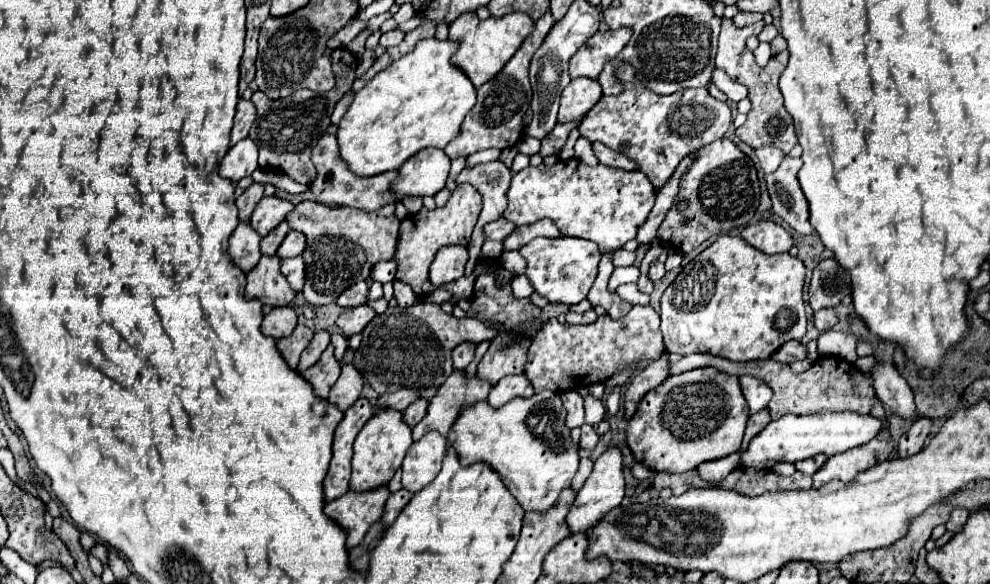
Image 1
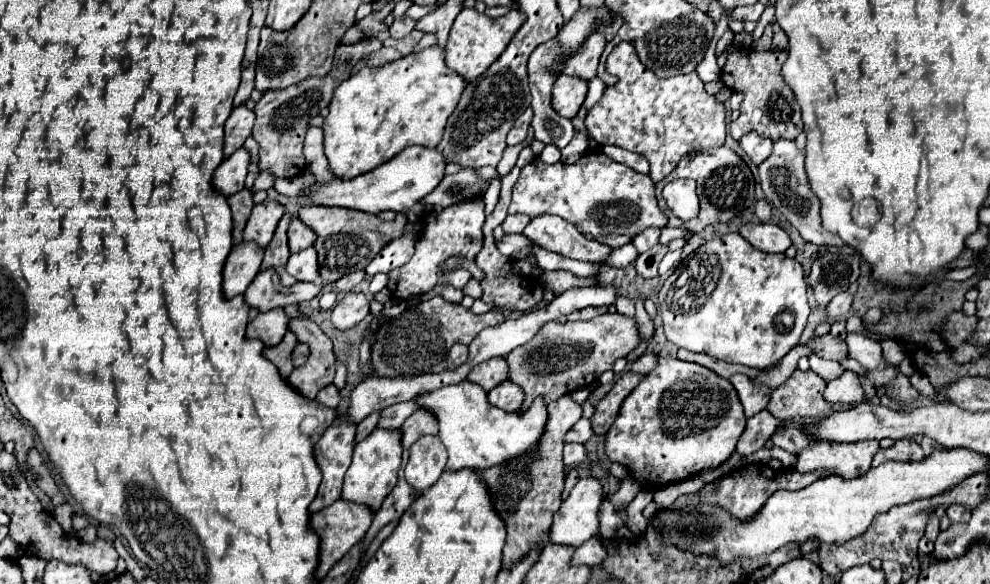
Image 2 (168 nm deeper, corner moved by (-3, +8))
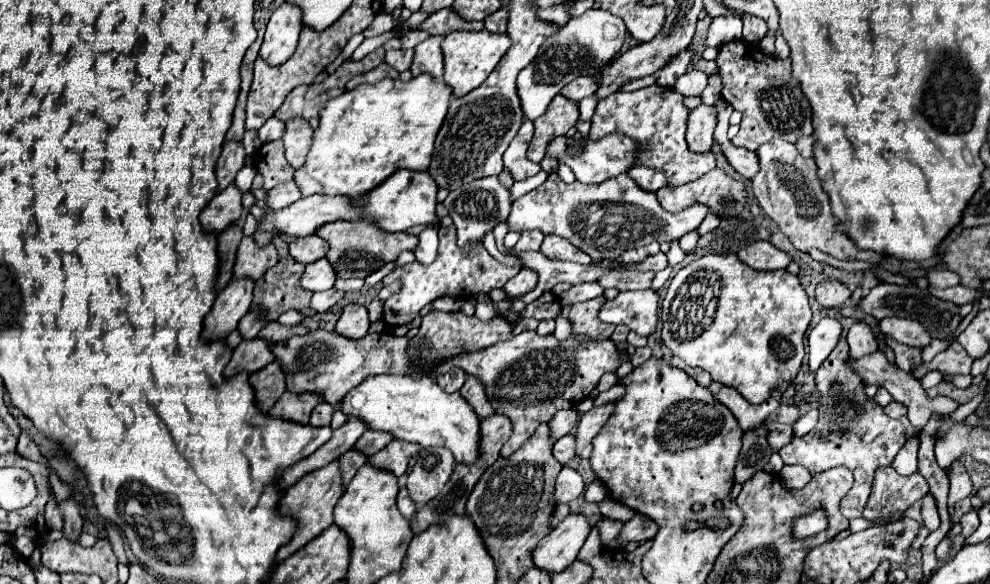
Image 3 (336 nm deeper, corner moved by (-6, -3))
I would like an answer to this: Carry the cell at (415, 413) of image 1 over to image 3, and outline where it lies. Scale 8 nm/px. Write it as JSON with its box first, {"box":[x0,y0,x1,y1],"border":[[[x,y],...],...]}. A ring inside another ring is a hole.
{"box":[354,430,392,456],"border":[[[368,430],[362,434],[362,438],[354,444],[356,450],[364,452],[366,456],[372,456],[376,452],[380,452],[384,446],[388,446],[388,442],[392,442],[392,434],[384,434],[384,432],[378,432],[378,430]]]}

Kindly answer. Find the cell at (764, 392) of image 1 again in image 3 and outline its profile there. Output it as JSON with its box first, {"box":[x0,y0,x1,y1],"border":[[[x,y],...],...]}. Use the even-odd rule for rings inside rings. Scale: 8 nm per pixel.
{"box":[716,388,780,430],"border":[[[722,388],[716,394],[716,400],[720,400],[724,406],[732,410],[742,430],[760,426],[780,406],[780,402],[774,398],[768,398],[768,402],[762,402],[760,406],[752,406],[738,390],[732,390],[732,388]]]}

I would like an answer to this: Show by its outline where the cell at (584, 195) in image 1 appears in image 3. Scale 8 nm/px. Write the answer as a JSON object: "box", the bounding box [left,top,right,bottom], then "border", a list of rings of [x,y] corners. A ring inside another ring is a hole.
{"box":[508,174,708,260],"border":[[[550,174],[548,180],[536,190],[524,194],[512,202],[512,212],[508,216],[508,226],[512,232],[524,230],[542,230],[544,234],[556,234],[570,240],[592,260],[616,260],[624,250],[648,246],[650,242],[670,242],[678,240],[690,230],[696,230],[704,216],[708,214],[706,206],[690,206],[684,212],[670,214],[662,210],[654,192],[642,190],[632,178],[620,174],[600,184],[566,184],[558,174]],[[598,202],[598,208],[588,208]],[[608,204],[608,206],[602,206]]]}

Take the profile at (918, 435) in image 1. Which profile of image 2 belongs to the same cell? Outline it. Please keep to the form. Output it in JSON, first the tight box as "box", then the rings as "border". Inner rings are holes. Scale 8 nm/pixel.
{"box":[871,441,923,467],"border":[[[897,441],[893,447],[889,449],[879,449],[877,455],[873,457],[871,467],[877,467],[879,463],[885,461],[923,461],[923,449],[915,443],[915,441]]]}

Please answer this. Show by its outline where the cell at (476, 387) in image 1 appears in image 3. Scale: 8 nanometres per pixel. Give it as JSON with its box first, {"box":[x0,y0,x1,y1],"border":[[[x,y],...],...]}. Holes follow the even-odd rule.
{"box":[370,440,422,476],"border":[[[392,440],[384,450],[380,450],[378,454],[374,454],[370,460],[372,464],[376,464],[378,468],[390,470],[396,476],[402,476],[408,468],[408,462],[414,454],[418,454],[422,448],[416,446],[414,442],[400,442],[400,440]]]}

